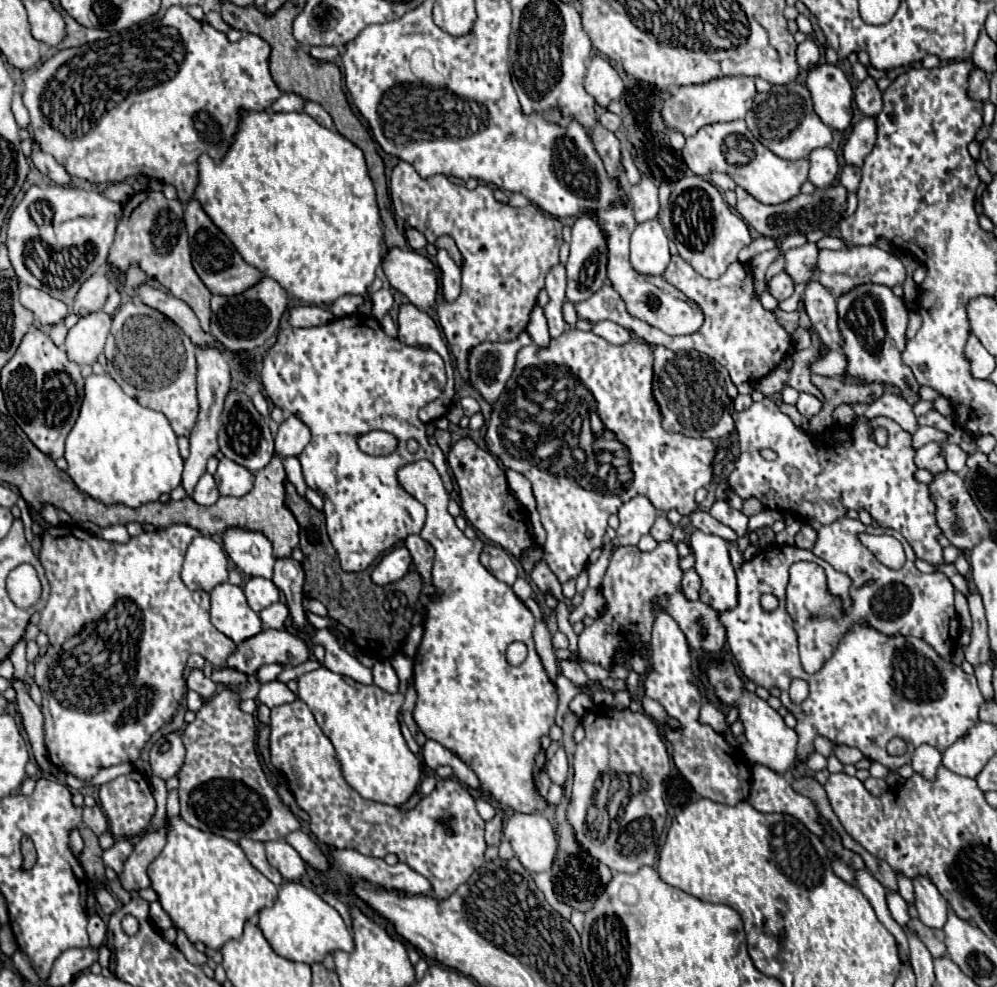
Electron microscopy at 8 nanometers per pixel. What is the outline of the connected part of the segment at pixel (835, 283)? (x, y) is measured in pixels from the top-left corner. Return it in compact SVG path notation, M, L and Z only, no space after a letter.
M869 245L869 247L847 247L847 249L839 249L839 251L819 251L819 259L817 259L817 267L815 267L815 273L813 273L813 279L821 281L827 289L831 289L837 297L847 293L849 289L861 285L861 283L883 283L887 287L895 287L895 285L903 285L905 281L905 267L903 263L875 247L875 245Z

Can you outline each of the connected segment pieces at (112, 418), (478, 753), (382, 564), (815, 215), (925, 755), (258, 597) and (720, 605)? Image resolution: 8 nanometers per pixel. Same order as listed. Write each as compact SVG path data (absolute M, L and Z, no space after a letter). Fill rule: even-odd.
M89 375L85 379L85 399L81 405L79 419L65 441L67 473L75 487L85 495L105 505L127 505L139 507L149 501L159 501L163 493L171 493L181 483L183 459L177 449L177 435L173 433L167 417L159 411L139 405L133 397L125 395L123 389L109 375Z
M429 461L409 463L399 469L401 485L425 505L427 519L421 529L421 537L435 549L433 563L433 585L443 595L429 599L427 621L423 641L415 655L413 679L417 689L417 705L413 711L415 723L425 733L427 739L441 743L451 749L463 763L467 763L481 781L481 793L501 807L509 807L519 813L543 811L549 803L539 795L533 781L535 755L541 751L541 737L549 733L549 727L555 723L557 711L557 689L549 681L539 655L533 647L533 627L535 617L523 605L513 589L497 581L481 563L479 553L483 549L481 539L467 539L463 531L455 525L455 519L447 511L449 495L441 483L437 469ZM513 641L523 641L529 649L527 659L513 667L505 659L505 649Z
M397 547L379 561L379 565L371 573L371 579L377 585L387 585L399 581L409 571L409 567L411 567L411 553L407 551L407 547Z
M833 183L831 187L815 189L811 195L799 193L797 197L779 203L779 205L763 205L755 197L751 197L745 189L737 187L737 211L739 215L759 233L771 239L783 239L793 233L807 235L811 231L825 231L829 233L837 223L843 221L843 213L847 209L847 189L841 183Z
M921 745L913 753L911 767L915 773L923 775L925 779L935 779L937 767L941 765L941 753L929 745Z
M251 577L245 587L243 587L245 595L247 595L247 601L251 605L251 609L255 613L263 611L265 607L273 605L279 601L281 593L279 589L275 587L275 583L271 579L263 579L263 577Z
M693 531L689 537L689 547L695 555L695 571L701 577L701 593L699 599L707 605L711 605L715 611L727 611L733 609L737 605L737 579L735 579L735 569L731 565L729 559L729 551L727 551L727 543L725 539L717 537L717 535L709 535L709 533L701 533L701 531Z

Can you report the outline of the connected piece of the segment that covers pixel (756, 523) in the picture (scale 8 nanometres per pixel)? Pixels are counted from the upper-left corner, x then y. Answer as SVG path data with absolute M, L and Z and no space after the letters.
M761 511L761 513L757 513L757 515L753 515L751 519L749 519L749 531L753 529L759 529L759 527L765 527L765 525L773 525L775 521L779 521L779 519L783 519L781 517L781 513L779 511Z

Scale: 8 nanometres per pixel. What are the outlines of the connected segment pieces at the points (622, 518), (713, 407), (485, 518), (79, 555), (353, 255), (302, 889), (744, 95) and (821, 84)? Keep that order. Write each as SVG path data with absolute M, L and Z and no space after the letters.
M635 495L627 503L619 507L619 529L617 529L617 543L619 545L637 545L643 535L649 533L657 509L645 495Z
M655 347L655 379L653 395L663 413L663 427L667 431L683 433L687 437L707 437L723 439L729 435L733 425L733 399L727 395L727 369L707 359L705 353L683 351L675 355L667 347Z
M459 439L451 447L447 461L459 485L459 497L465 517L475 529L479 529L489 541L501 545L507 553L515 555L517 559L525 549L535 545L527 525L527 511L517 505L513 493L507 487L505 471L499 467L497 459L489 451L479 449L471 439Z
M31 513L31 515L37 523L41 523L45 527L45 533L41 537L43 547L41 547L39 559L45 567L45 573L47 573L47 579L51 585L51 595L49 595L45 609L41 611L41 621L39 621L39 629L49 637L49 649L41 659L35 661L35 675L33 675L35 683L41 687L41 693L43 693L43 711L47 717L45 743L47 743L49 757L51 757L53 765L57 765L63 773L75 775L81 781L91 781L97 775L97 771L103 767L111 767L111 765L119 765L119 763L135 763L141 755L141 749L149 741L149 737L155 731L159 731L175 715L181 699L184 699L187 692L183 672L185 665L187 665L187 657L191 653L199 653L201 657L211 661L213 669L223 669L223 667L227 667L229 653L233 653L233 649L237 645L229 637L219 633L213 627L213 623L209 621L209 595L203 591L201 593L191 591L181 581L183 557L185 557L189 543L193 541L193 537L199 535L197 529L193 529L189 525L169 525L157 533L153 533L153 531L141 533L139 537L133 537L129 543L121 545L121 543L109 543L109 541L95 537L95 535L91 537L89 533L85 533L81 529L77 529L77 537L75 537L71 527L69 529L67 527L51 527L41 519L41 515L37 515L37 513Z
M241 109L241 125L237 125L237 133L233 135L233 145L229 147L229 153L225 153L221 163L217 165L209 155L201 155L197 159L197 163L199 163L199 183L195 187L193 199L197 199L201 203L201 207L211 217L211 221L229 237L229 241L235 245L235 249L241 253L241 257L249 265L257 267L263 275L275 279L291 297L301 299L305 303L313 303L313 305L333 305L335 299L339 299L341 295L367 293L369 285L375 279L375 271L381 265L383 231L379 227L381 217L379 217L379 209L377 209L377 201L375 201L373 181L369 179L367 165L365 165L365 159L363 159L363 153L359 147L355 147L351 141L347 141L337 131L331 131L331 129L319 125L313 117L309 117L303 111L293 111L293 113L253 111L253 113L245 113L245 109Z
M285 881L279 887L279 897L275 905L269 909L261 909L259 929L263 931L265 939L269 941L269 945L277 955L307 965L323 961L327 953L333 953L337 949L341 951L355 949L353 937L341 915L327 901L323 901L313 889L297 881Z
M719 77L717 81L707 81L705 85L685 85L665 99L661 109L663 123L673 131L679 131L685 137L691 137L705 125L711 125L717 121L743 119L753 105L755 93L757 91L751 77Z
M831 63L815 65L807 73L805 87L811 93L815 113L825 125L839 131L845 131L851 125L853 89L839 67Z

